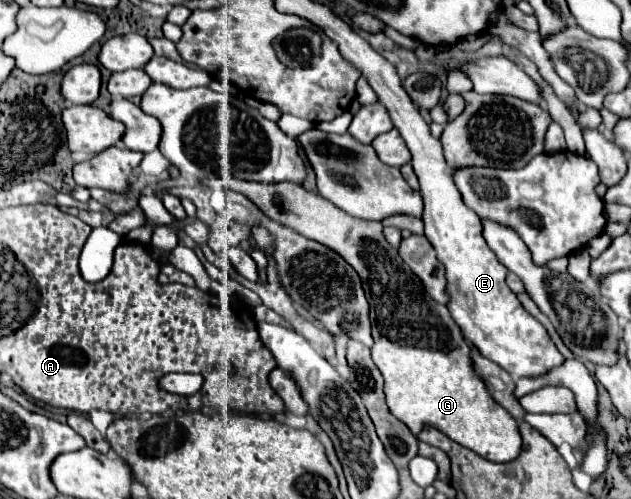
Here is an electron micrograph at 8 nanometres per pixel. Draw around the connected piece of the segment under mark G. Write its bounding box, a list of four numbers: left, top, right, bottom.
[371,298,521,462]

